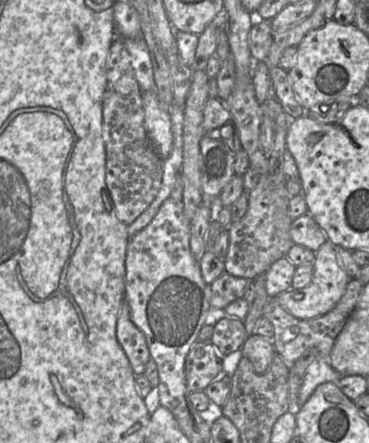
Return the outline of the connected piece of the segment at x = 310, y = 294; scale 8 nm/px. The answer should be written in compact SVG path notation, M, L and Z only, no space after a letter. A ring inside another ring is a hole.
M329 241L325 242L315 253L313 262L313 276L309 285L301 289L289 289L279 294L276 299L278 303L290 314L299 319L312 319L328 313L344 295L350 276L338 263L335 245ZM302 293L301 300L295 300L295 294Z

